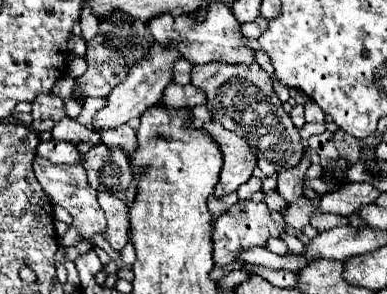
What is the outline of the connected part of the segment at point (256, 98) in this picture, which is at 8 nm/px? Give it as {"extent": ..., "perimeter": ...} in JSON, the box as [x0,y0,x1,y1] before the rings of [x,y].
{"extent":[191,63,303,177],"perimeter":[[[211,63],[211,65],[193,65],[191,69],[191,85],[201,89],[207,97],[207,107],[211,111],[211,119],[219,121],[225,129],[235,131],[237,135],[249,141],[249,147],[257,155],[257,167],[269,177],[273,173],[287,171],[295,167],[303,159],[303,139],[297,127],[291,123],[289,115],[283,109],[277,93],[273,91],[271,77],[257,63],[249,65],[227,65],[227,63]]]}

